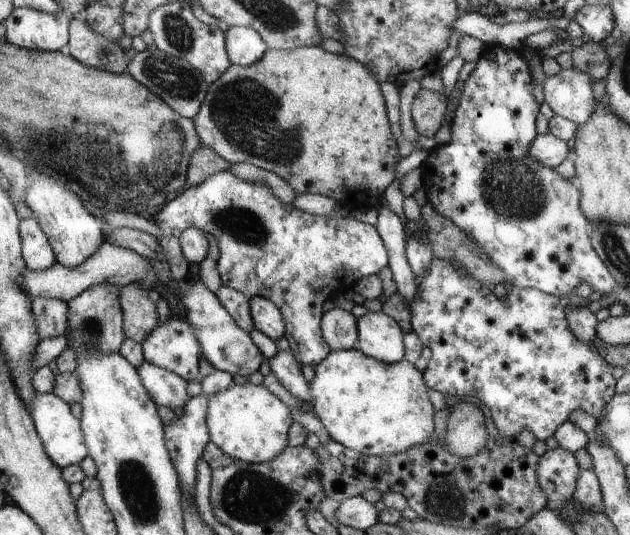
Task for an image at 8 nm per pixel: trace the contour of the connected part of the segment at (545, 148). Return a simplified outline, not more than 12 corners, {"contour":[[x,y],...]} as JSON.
{"contour":[[550,133],[538,134],[529,155],[555,168],[571,144]]}

